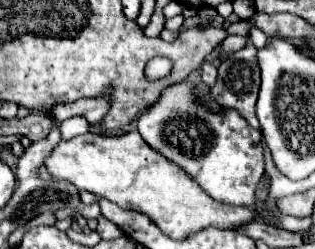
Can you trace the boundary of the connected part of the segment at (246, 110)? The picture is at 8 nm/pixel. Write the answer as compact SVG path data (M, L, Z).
M247 44L243 50L227 56L217 74L215 86L209 90L211 98L229 110L237 110L253 128L259 128L259 120L255 116L255 102L259 92L259 66L257 66L257 48Z

